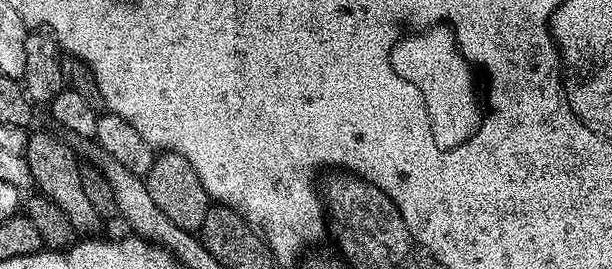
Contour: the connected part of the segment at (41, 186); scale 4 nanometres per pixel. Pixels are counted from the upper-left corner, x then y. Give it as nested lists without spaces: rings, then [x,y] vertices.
[[[33,132],[28,138],[24,148],[23,157],[30,167],[33,186],[43,196],[49,197],[62,211],[66,211],[66,219],[70,219],[73,230],[77,234],[84,235],[91,225],[101,224],[102,218],[90,207],[90,199],[86,199],[86,191],[82,191],[82,175],[80,167],[81,158],[76,158],[76,153],[60,137],[55,137],[52,133]]]

